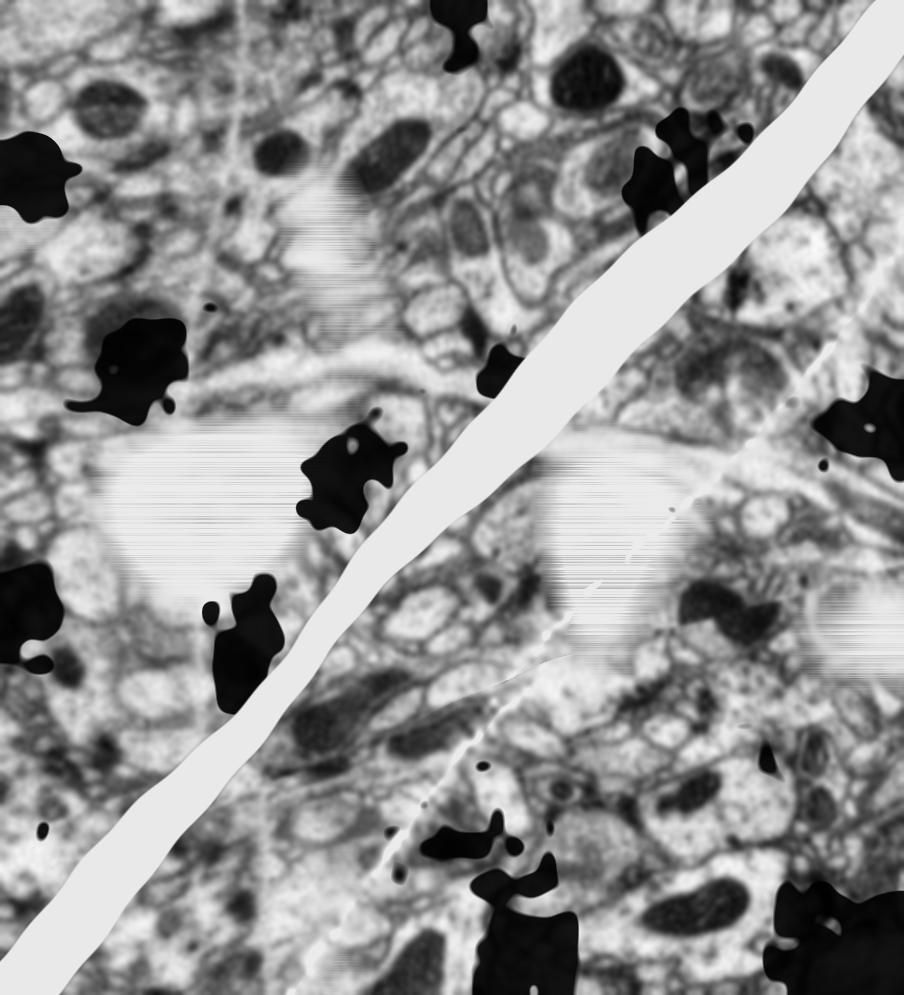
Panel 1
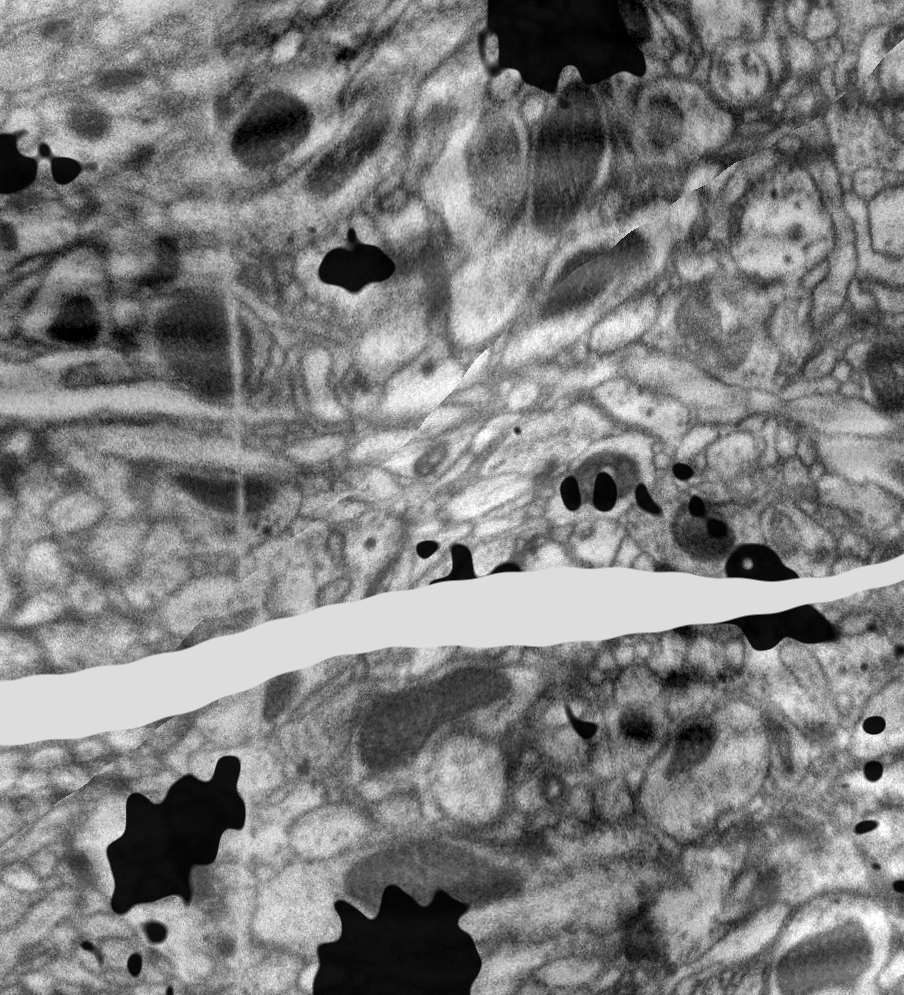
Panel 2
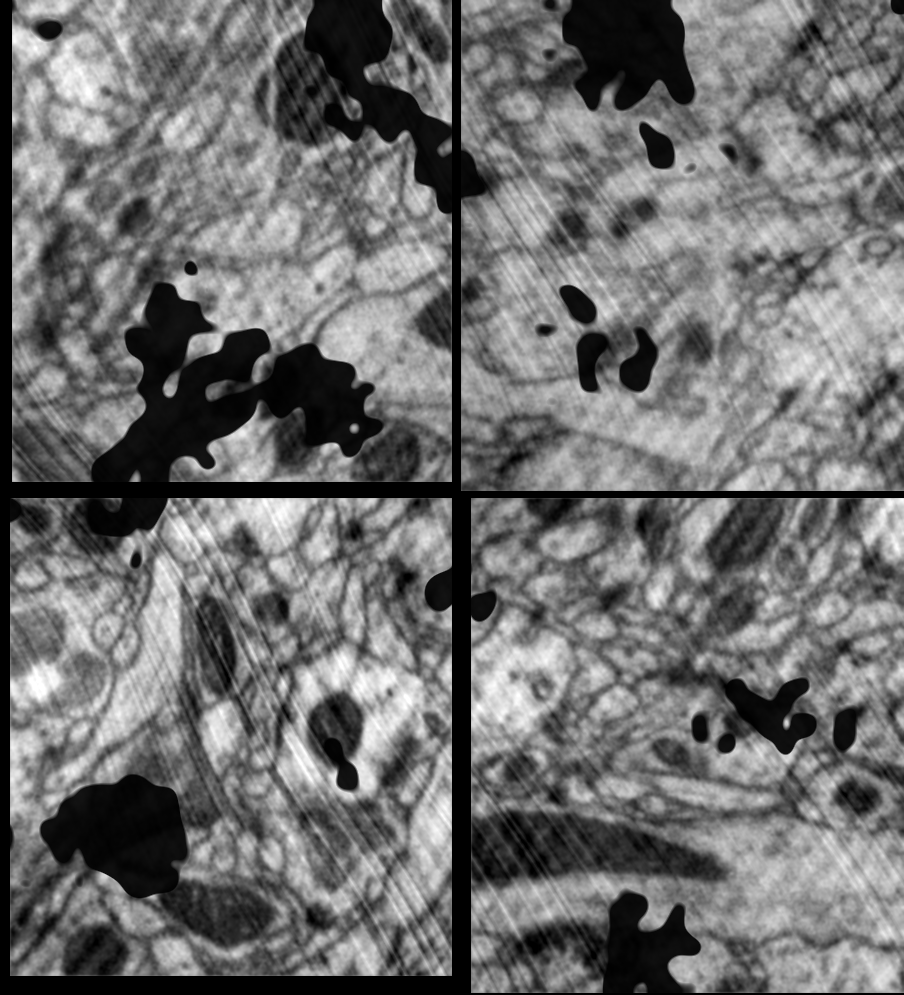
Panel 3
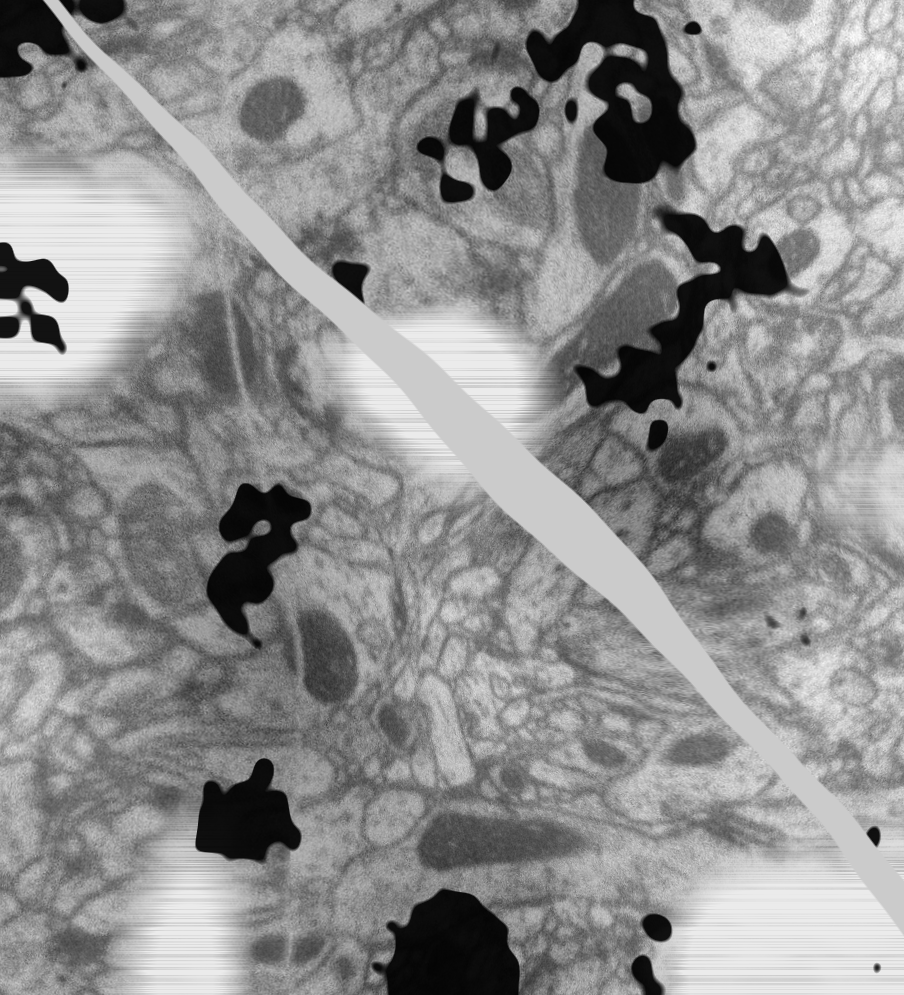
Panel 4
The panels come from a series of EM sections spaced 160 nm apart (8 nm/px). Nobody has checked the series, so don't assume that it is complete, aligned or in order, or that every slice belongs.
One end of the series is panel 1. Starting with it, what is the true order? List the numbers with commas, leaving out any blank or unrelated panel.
1, 2, 4, 3

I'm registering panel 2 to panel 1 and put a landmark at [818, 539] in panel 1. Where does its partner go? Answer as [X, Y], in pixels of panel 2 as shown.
[788, 472]

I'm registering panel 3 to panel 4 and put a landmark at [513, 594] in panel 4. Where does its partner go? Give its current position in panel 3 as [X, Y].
[578, 556]

